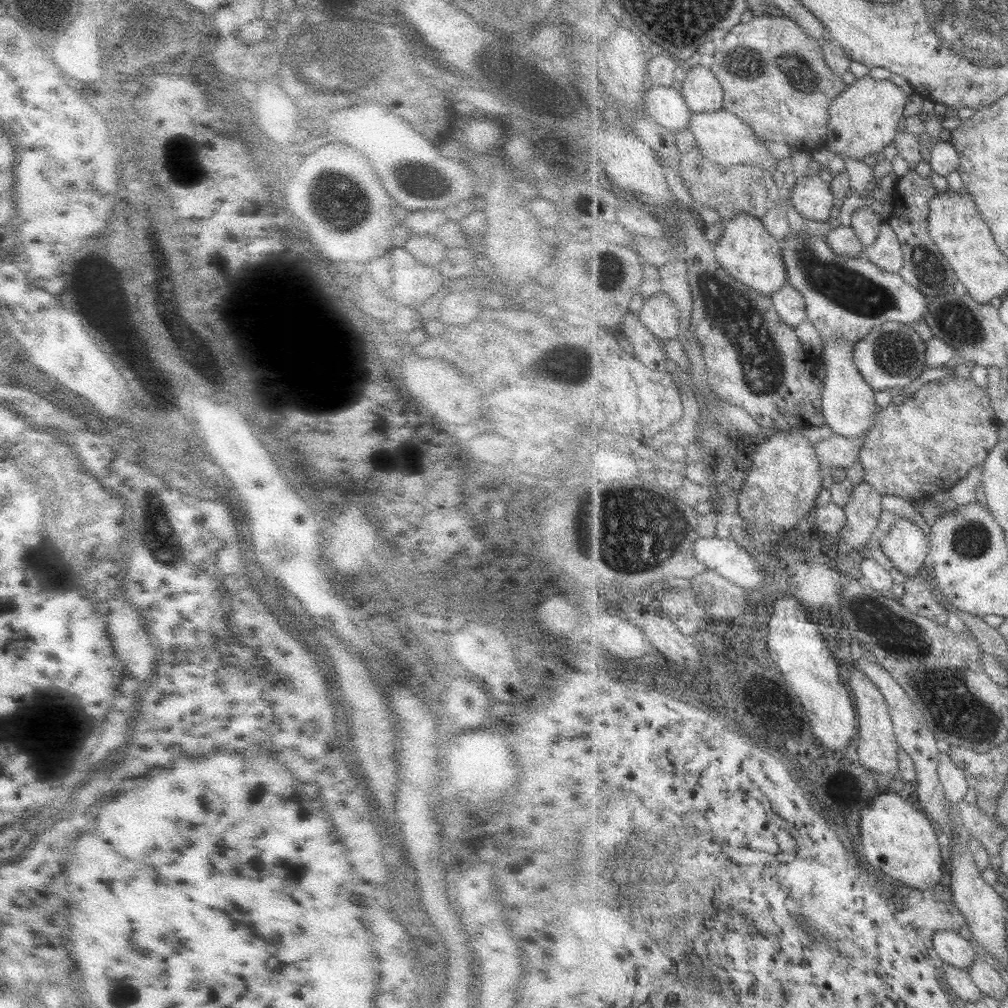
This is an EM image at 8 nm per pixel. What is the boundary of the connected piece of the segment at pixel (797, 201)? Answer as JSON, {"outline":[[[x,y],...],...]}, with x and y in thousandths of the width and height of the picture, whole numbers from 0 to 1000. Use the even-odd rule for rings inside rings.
{"outline":[[[813,174],[793,176],[787,188],[788,204],[806,218],[819,220],[830,213],[828,190],[825,182],[815,179]]]}

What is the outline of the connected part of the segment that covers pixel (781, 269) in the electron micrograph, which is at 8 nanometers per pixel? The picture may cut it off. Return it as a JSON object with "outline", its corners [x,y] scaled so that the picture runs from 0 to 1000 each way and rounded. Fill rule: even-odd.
{"outline":[[[738,210],[725,218],[717,218],[717,221],[718,227],[716,233],[710,237],[710,239],[712,239],[712,245],[709,251],[714,262],[717,263],[727,275],[730,275],[730,278],[737,279],[737,281],[744,286],[750,287],[750,290],[757,291],[758,294],[764,295],[766,295],[769,290],[774,290],[778,285],[783,283],[778,241],[772,238],[772,236],[760,226],[760,223],[754,215],[748,214],[744,210]]]}

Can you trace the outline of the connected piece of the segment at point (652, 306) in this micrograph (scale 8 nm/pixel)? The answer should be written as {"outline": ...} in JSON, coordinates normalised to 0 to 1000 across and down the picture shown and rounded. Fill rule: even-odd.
{"outline":[[[659,289],[640,298],[634,313],[658,338],[676,333],[678,310],[672,300]]]}

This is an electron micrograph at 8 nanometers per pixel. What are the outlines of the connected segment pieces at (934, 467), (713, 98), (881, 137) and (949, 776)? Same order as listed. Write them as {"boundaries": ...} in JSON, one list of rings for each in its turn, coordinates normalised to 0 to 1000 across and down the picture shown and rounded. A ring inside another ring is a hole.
{"boundaries":[[[[944,373],[917,382],[896,401],[883,400],[871,411],[854,446],[860,468],[858,476],[876,491],[888,491],[903,498],[920,496],[929,488],[943,487],[967,466],[974,467],[983,448],[993,439],[995,419],[984,396],[981,386],[974,385],[964,375]]],[[[691,60],[688,63],[692,65],[683,66],[677,89],[684,106],[688,112],[718,108],[718,87],[712,81],[712,73],[702,61]]],[[[862,73],[849,79],[825,103],[824,127],[818,147],[835,157],[866,161],[885,141],[889,141],[891,127],[898,118],[897,111],[903,99],[901,93],[885,79],[869,79]]],[[[942,747],[934,750],[932,765],[941,796],[949,800],[962,786],[958,767],[945,755]]]]}

